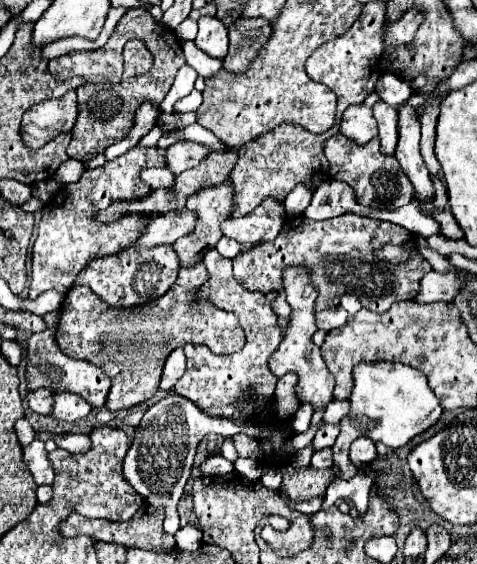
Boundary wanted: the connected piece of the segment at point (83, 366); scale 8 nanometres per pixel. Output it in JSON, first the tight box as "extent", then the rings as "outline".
{"extent":[26,330,110,408],"outline":[[[46,330],[40,334],[32,334],[28,338],[28,348],[26,348],[26,382],[28,382],[28,390],[38,390],[38,388],[48,388],[52,392],[72,392],[82,396],[84,400],[88,400],[94,408],[104,406],[106,402],[106,394],[110,388],[110,380],[108,376],[98,368],[92,366],[86,360],[74,360],[68,354],[62,352],[62,348],[58,346],[54,332]]]}

